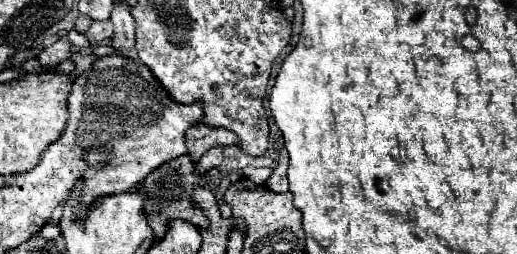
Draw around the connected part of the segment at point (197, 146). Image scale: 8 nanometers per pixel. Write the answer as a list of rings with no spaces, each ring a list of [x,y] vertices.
[[[198,124],[190,132],[186,132],[188,156],[194,162],[200,160],[214,146],[228,146],[228,144],[236,144],[236,142],[238,142],[238,136],[234,132],[224,130],[224,128],[208,128],[204,124]]]

